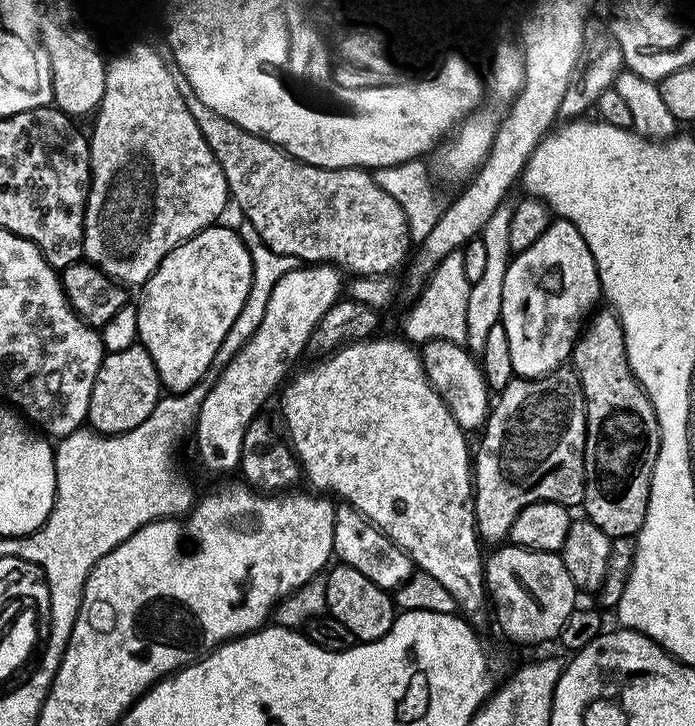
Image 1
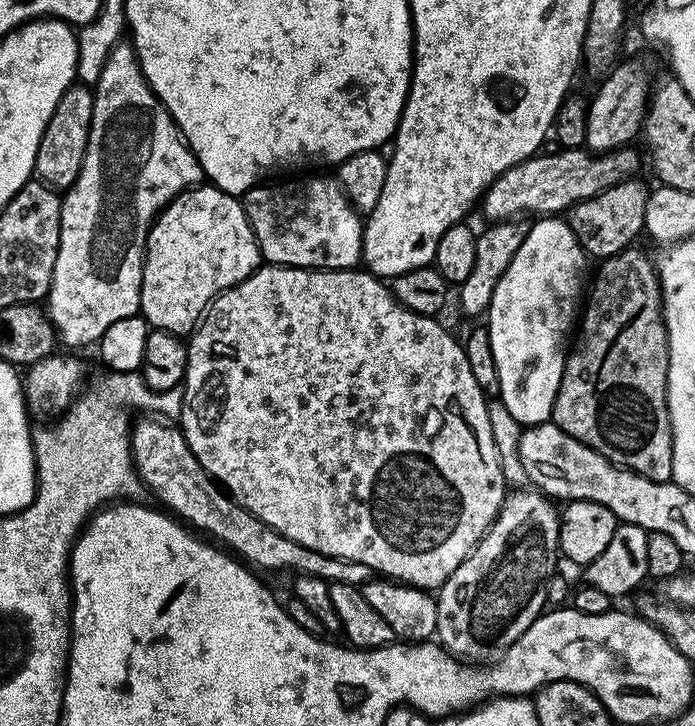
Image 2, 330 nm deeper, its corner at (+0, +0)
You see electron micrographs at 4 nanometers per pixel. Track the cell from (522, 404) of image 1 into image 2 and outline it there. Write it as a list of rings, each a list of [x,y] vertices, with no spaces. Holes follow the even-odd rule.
[[[528,486],[521,487],[519,490],[509,491],[505,495],[500,507],[500,513],[496,515],[495,522],[489,526],[488,533],[476,543],[476,549],[460,563],[458,570],[454,570],[454,574],[450,574],[450,578],[446,578],[446,582],[440,585],[435,593],[436,609],[438,610],[435,639],[449,656],[455,656],[461,662],[471,662],[476,666],[484,666],[489,662],[495,662],[508,651],[510,646],[514,646],[514,642],[518,642],[518,638],[522,638],[522,634],[526,634],[526,630],[530,630],[532,623],[545,611],[546,605],[549,603],[547,587],[541,585],[551,579],[553,573],[557,571],[556,560],[558,561],[558,553],[560,551],[560,518],[557,509],[552,509],[552,504],[553,501],[545,496],[543,492],[533,490]]]

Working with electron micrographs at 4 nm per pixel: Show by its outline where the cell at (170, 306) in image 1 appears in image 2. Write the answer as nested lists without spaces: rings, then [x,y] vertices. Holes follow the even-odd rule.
[[[193,186],[173,198],[153,220],[152,229],[148,232],[148,244],[144,247],[139,315],[143,316],[153,329],[172,332],[181,338],[187,337],[195,329],[208,311],[209,304],[220,293],[240,284],[262,264],[260,248],[244,213],[243,203],[221,188],[204,187]]]

